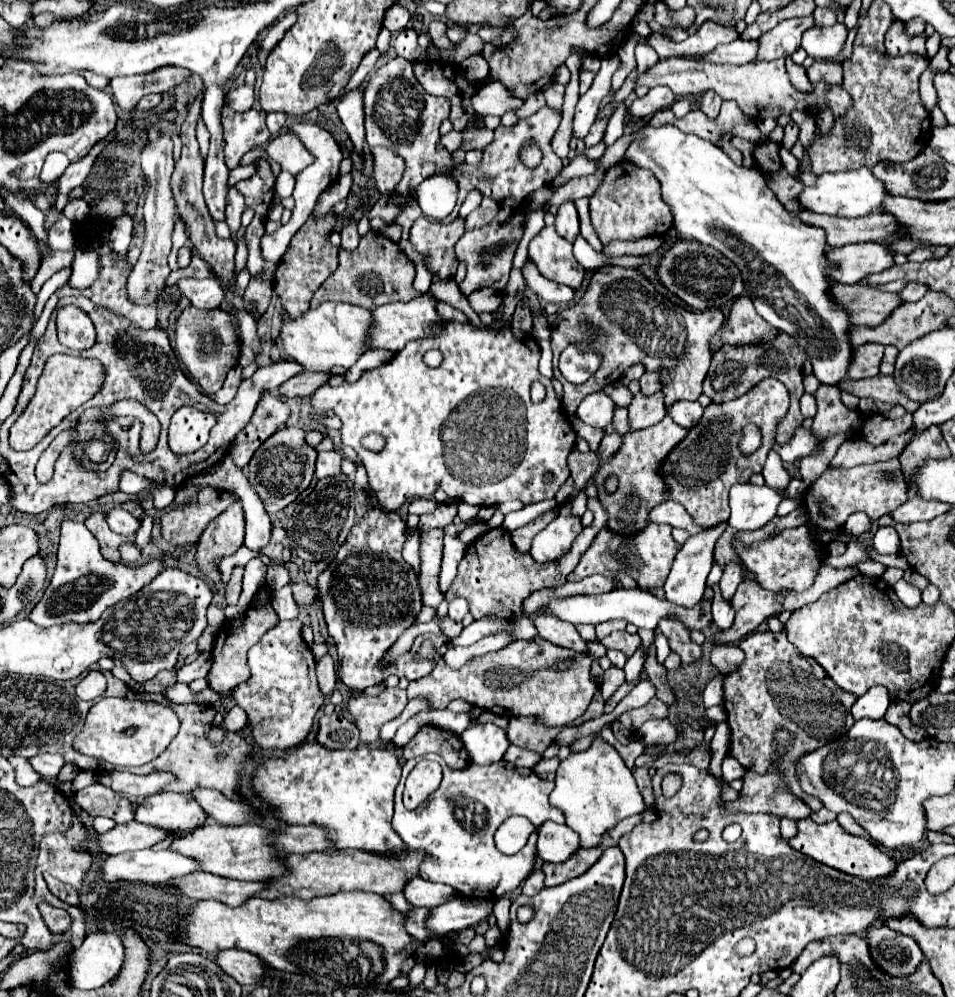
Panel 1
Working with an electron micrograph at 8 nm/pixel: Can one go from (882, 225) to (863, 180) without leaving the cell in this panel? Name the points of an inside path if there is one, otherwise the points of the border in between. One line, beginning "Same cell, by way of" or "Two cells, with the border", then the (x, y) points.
Two cells, with the border (803, 209), (817, 212), (818, 214), (848, 218), (859, 218), (860, 216), (870, 214), (870, 212), (879, 211)

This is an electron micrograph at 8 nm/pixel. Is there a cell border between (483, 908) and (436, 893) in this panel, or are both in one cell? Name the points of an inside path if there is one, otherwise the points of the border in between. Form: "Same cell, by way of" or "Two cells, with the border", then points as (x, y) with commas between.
Two cells, with the border (430, 909), (434, 908), (434, 906), (444, 904), (444, 902), (447, 902), (448, 900), (453, 900), (456, 896)

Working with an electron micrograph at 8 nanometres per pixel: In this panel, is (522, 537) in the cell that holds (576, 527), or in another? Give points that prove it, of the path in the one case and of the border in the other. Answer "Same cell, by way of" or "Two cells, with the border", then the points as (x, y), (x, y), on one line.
Two cells, with the border (529, 553), (534, 536), (544, 530), (552, 520), (559, 516), (561, 506)

